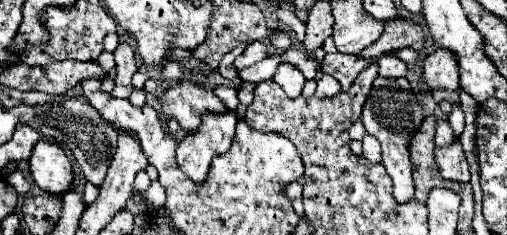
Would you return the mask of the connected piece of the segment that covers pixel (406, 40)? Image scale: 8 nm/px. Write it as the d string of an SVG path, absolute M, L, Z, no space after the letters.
M394 18L386 22L386 30L380 36L380 40L376 40L370 48L366 48L362 54L362 58L378 58L384 52L392 52L404 46L412 46L416 50L424 50L426 40L424 40L424 32L422 26L408 20L408 18Z

